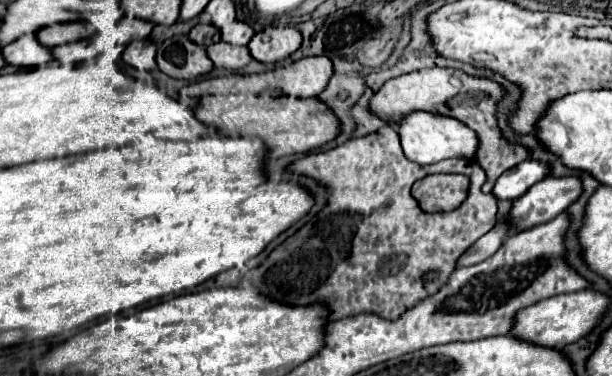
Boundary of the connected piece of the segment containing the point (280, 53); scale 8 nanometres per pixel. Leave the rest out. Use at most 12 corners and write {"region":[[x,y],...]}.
{"region":[[266,27],[248,43],[252,59],[278,63],[302,45],[294,27]]}

